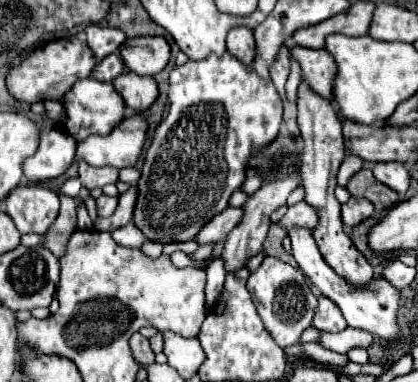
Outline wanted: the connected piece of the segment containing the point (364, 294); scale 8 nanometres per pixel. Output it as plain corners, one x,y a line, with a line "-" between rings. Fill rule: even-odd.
293,228
289,232
289,238
293,242
293,258
297,260
297,266
303,270
303,274
309,278
309,282
323,294
327,296
331,302
335,302
339,306
339,310
343,312
343,318
347,320
347,324
351,328
359,328
359,330
367,330
375,336
379,336
383,342
387,344
395,344
401,342
401,328
397,326
397,310
399,310
399,290
393,288
389,282
385,282
385,278
373,278
367,286
351,286
345,278
341,278
339,274
335,274
335,270
323,260
323,256
319,254
319,248
313,240
311,230
299,230

